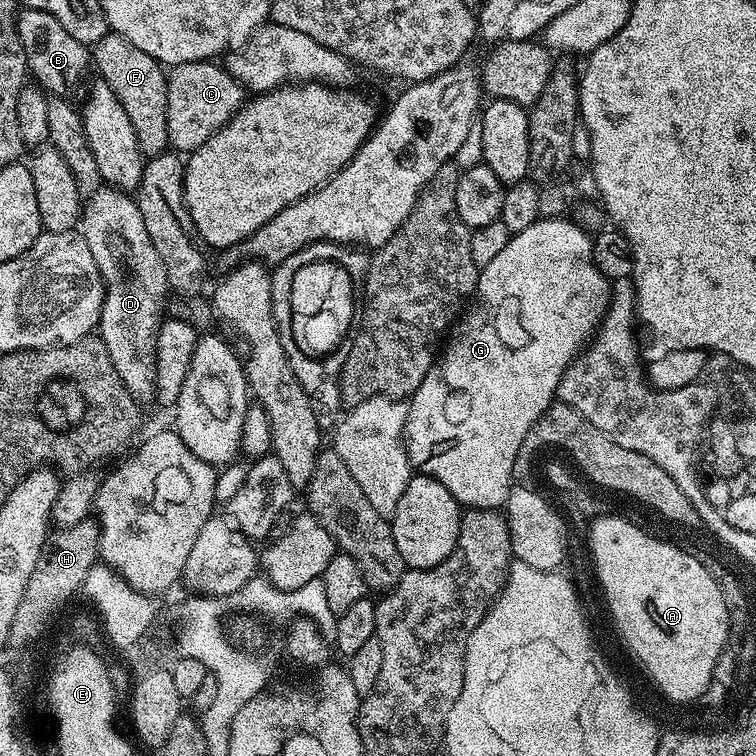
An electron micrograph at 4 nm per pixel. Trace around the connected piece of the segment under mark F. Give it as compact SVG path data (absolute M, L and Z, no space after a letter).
M109 34L91 49L91 59L98 71L99 79L106 81L110 90L122 102L122 110L130 117L134 126L134 138L138 138L138 146L145 157L161 156L169 147L166 130L166 94L168 93L168 77L165 69L150 54L138 50L126 38Z

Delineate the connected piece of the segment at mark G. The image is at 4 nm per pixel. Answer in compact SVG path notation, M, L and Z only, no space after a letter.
M566 219L535 220L533 224L526 226L526 230L515 233L506 242L505 248L495 256L490 266L479 269L474 299L470 307L451 329L450 339L443 345L442 355L433 363L426 378L422 378L422 386L418 386L418 390L410 397L408 417L404 427L404 449L408 460L419 475L429 476L442 482L442 486L446 486L446 490L450 490L453 498L465 509L503 509L504 503L508 501L508 492L514 486L512 474L514 458L518 458L518 450L526 434L542 419L548 407L557 399L562 374L568 369L573 359L580 355L585 345L595 337L600 325L604 322L604 317L608 315L608 303L612 300L612 285L600 273L598 266L592 260L593 237L575 219L572 219L573 221Z

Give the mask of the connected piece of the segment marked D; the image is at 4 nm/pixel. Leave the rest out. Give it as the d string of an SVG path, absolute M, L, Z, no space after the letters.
M101 186L92 196L87 197L82 208L82 235L86 246L90 246L90 254L94 254L94 262L100 271L100 277L104 279L104 301L100 310L100 323L98 325L98 335L100 340L110 350L110 362L114 362L114 370L118 370L118 378L126 386L126 390L137 402L152 400L156 394L156 335L160 333L160 325L166 316L166 301L170 296L168 279L166 278L166 266L162 266L162 258L158 258L158 250L150 242L150 234L146 234L146 222L142 222L142 210L137 206L135 199L127 192L121 192L119 188Z

